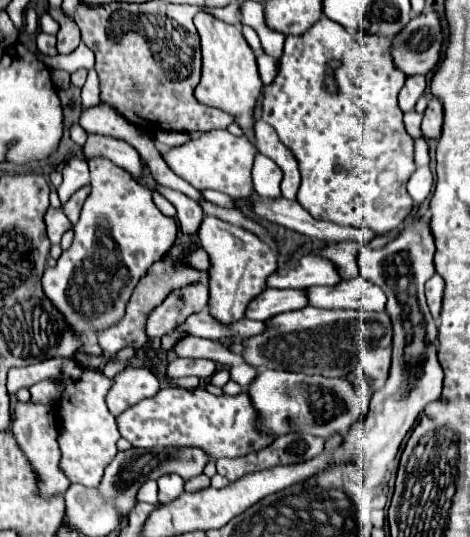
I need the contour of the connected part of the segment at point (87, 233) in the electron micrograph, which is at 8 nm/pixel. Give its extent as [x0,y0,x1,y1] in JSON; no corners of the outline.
[42,157,178,335]

